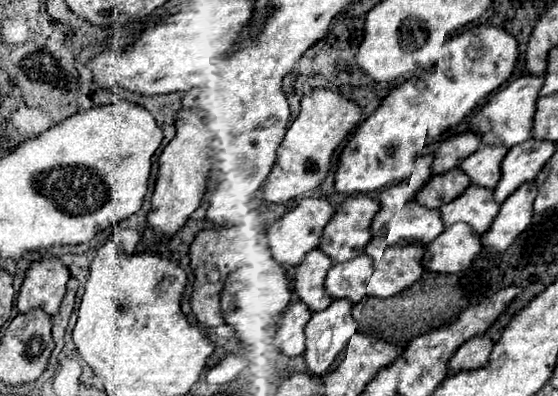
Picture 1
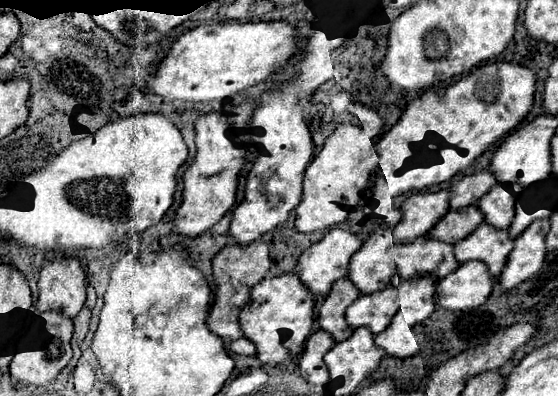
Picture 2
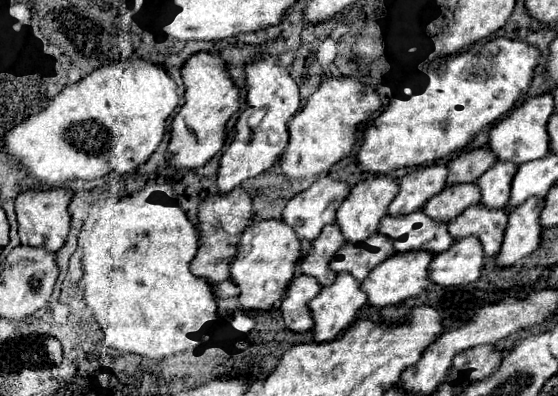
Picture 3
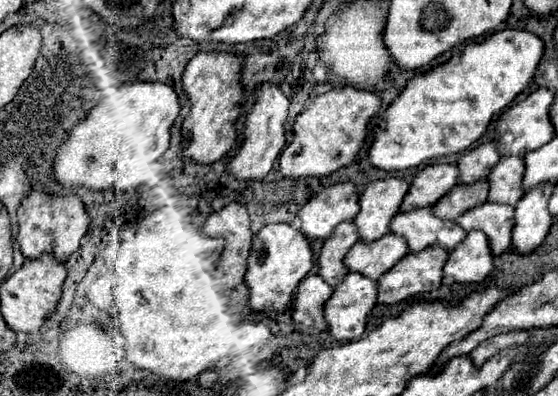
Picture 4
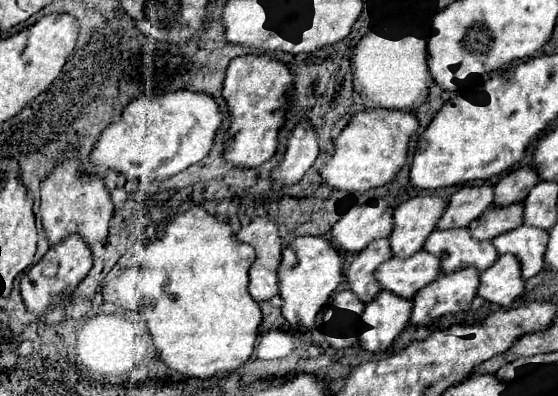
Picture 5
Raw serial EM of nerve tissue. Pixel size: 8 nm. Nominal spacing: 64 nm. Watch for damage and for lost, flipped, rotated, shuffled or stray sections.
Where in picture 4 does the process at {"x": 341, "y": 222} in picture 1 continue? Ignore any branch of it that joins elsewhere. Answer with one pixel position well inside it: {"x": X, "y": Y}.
{"x": 379, "y": 202}

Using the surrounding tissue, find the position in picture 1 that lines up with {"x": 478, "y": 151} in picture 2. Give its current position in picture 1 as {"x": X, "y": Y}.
{"x": 469, "y": 110}

